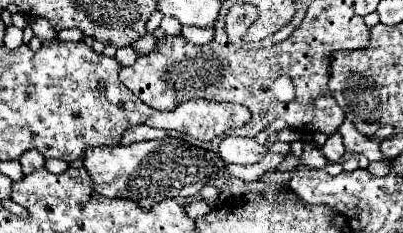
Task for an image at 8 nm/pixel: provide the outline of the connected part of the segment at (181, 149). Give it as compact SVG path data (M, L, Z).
M164 137L156 141L140 141L128 147L90 147L84 151L84 167L92 175L94 189L104 197L124 197L136 201L140 207L150 209L164 199L186 199L204 185L218 187L226 197L240 197L250 191L264 191L266 183L262 181L244 181L228 173L226 163L214 151L194 147L182 139Z

